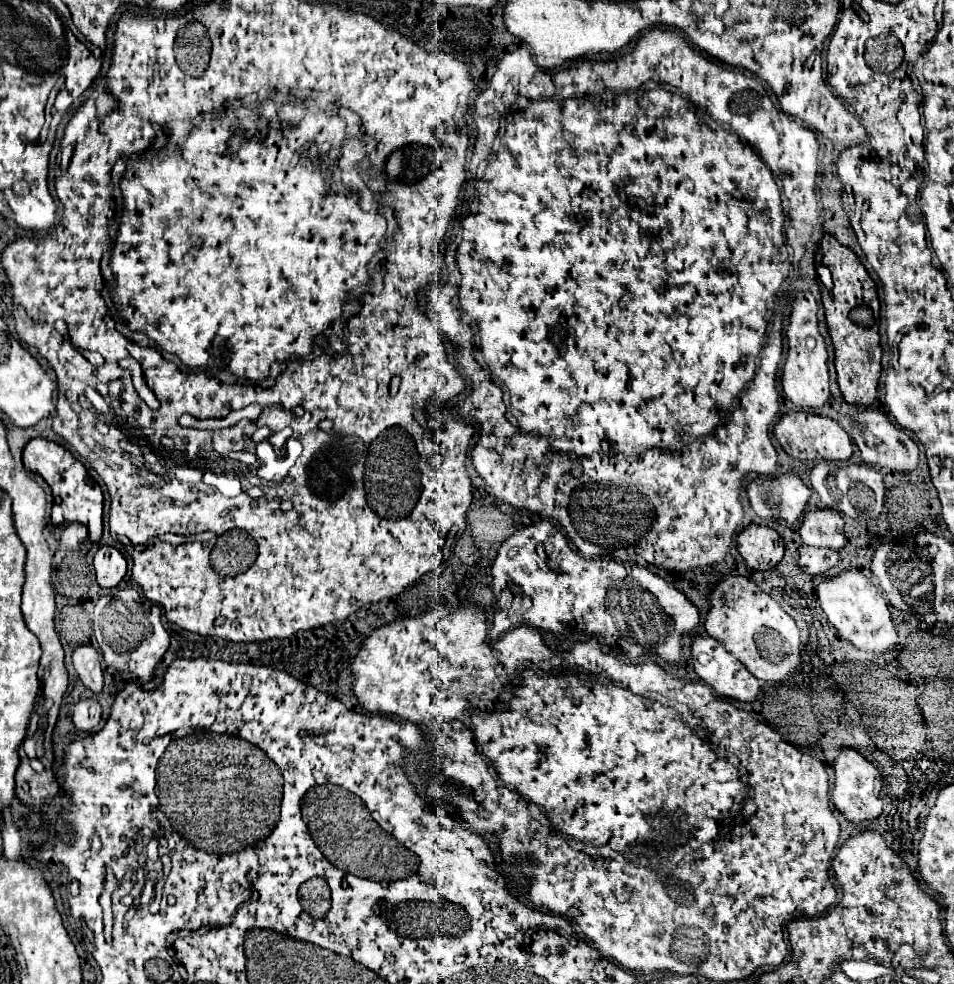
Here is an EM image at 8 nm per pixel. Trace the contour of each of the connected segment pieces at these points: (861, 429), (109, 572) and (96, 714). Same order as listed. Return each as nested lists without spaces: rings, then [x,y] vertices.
[[[864,409],[854,415],[854,427],[852,427],[852,439],[856,441],[860,455],[868,467],[886,467],[890,471],[900,471],[900,473],[910,473],[918,467],[918,457],[920,449],[914,443],[914,439],[904,433],[900,427],[896,427],[886,415],[874,409]]]
[[[100,545],[100,549],[94,555],[94,569],[96,569],[96,581],[104,589],[118,587],[118,583],[126,575],[126,559],[120,555],[118,549]]]
[[[82,699],[74,705],[74,711],[72,711],[72,721],[76,725],[78,731],[92,731],[98,723],[100,723],[100,705],[98,701],[94,699]]]

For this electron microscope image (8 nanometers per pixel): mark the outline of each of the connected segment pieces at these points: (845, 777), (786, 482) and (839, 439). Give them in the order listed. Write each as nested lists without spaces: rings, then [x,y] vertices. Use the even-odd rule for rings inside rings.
[[[842,749],[838,759],[834,761],[834,771],[836,771],[836,785],[832,791],[832,801],[834,807],[846,817],[850,823],[872,823],[882,815],[882,799],[878,791],[878,779],[880,771],[864,759],[860,753],[854,749]]]
[[[780,475],[776,479],[756,479],[748,485],[750,505],[764,521],[782,521],[794,525],[810,501],[810,487],[798,475]]]
[[[788,411],[774,427],[774,437],[782,445],[782,449],[800,461],[832,461],[832,463],[846,463],[852,457],[852,439],[850,435],[834,421],[816,413],[808,411]]]

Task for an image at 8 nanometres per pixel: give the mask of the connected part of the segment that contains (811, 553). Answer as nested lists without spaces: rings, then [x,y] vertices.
[[[802,545],[798,551],[800,551],[798,565],[810,577],[826,577],[830,573],[830,569],[840,559],[840,555],[836,551],[824,549],[824,547],[808,547],[808,545]]]

